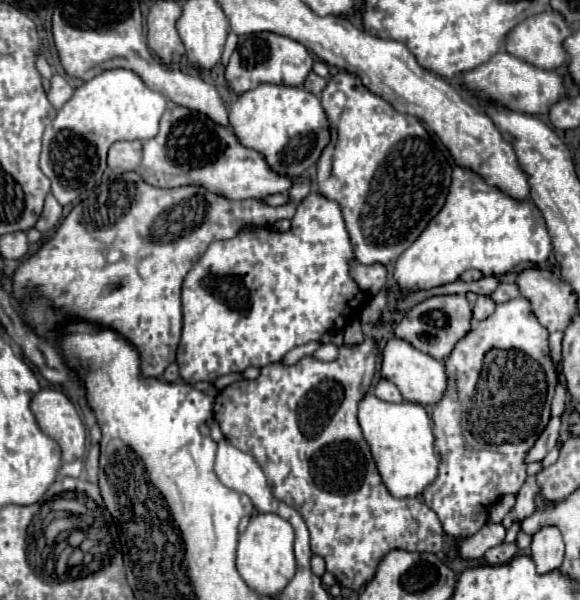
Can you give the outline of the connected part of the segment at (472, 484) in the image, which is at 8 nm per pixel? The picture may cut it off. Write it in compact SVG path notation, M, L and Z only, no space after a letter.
M514 298L510 302L504 302L504 304L498 304L496 306L496 312L490 316L490 318L484 318L482 322L476 322L474 328L458 340L458 344L454 346L454 350L450 352L450 356L444 360L444 366L446 366L446 374L454 374L454 384L456 384L456 392L458 392L458 406L460 406L460 414L458 418L446 418L446 416L438 416L438 412L432 408L432 418L436 418L436 426L434 426L434 446L442 458L440 466L438 466L438 478L426 486L426 490L422 492L422 498L424 498L424 504L430 506L438 520L442 522L442 528L444 528L444 534L452 536L452 538L466 538L466 536L472 536L476 534L488 520L488 510L490 506L502 498L504 494L518 494L518 490L522 488L522 484L526 482L526 454L530 450L530 446L534 446L534 442L538 440L538 436L542 434L542 430L548 426L548 420L550 420L550 404L552 404L552 398L554 398L554 390L556 390L556 384L558 384L558 374L556 374L556 368L552 364L552 358L550 358L550 346L548 346L548 330L538 322L538 318L534 318L534 312L532 312L532 306L530 306L530 300L526 298Z

